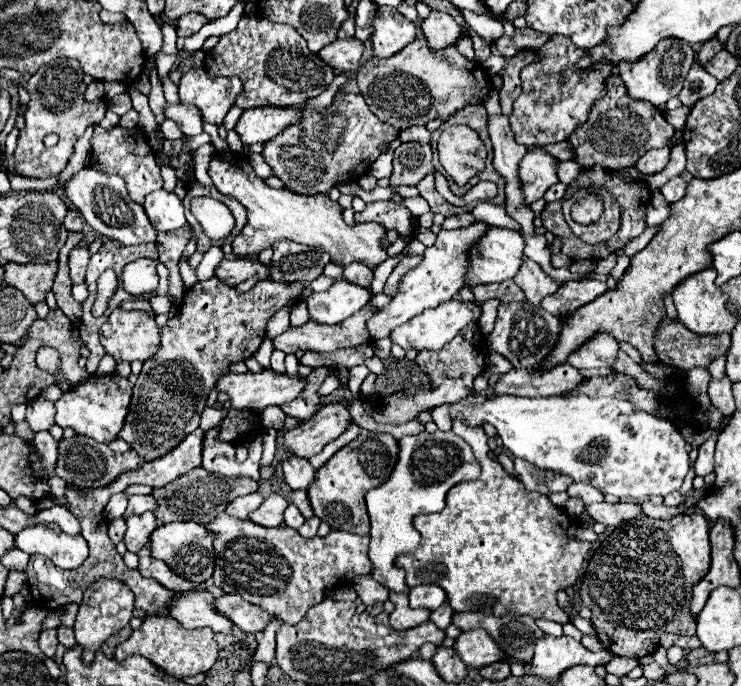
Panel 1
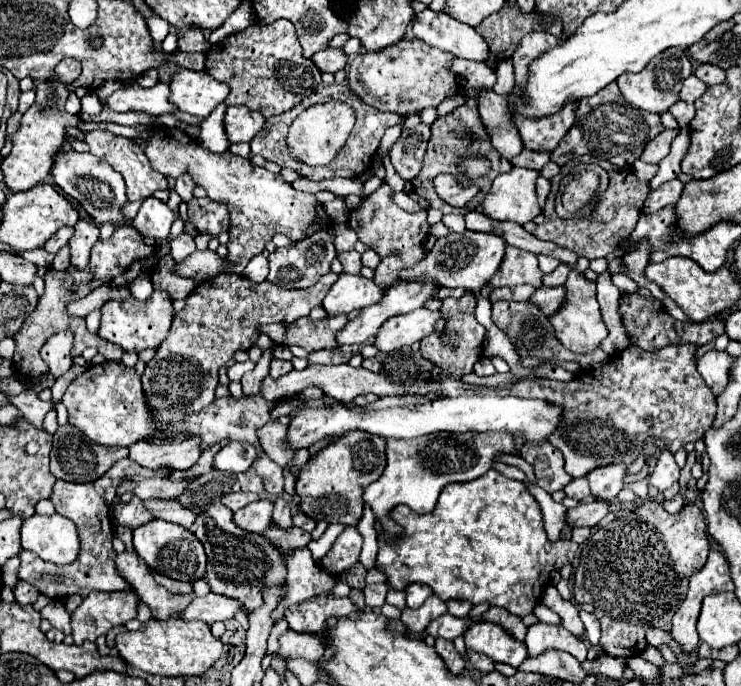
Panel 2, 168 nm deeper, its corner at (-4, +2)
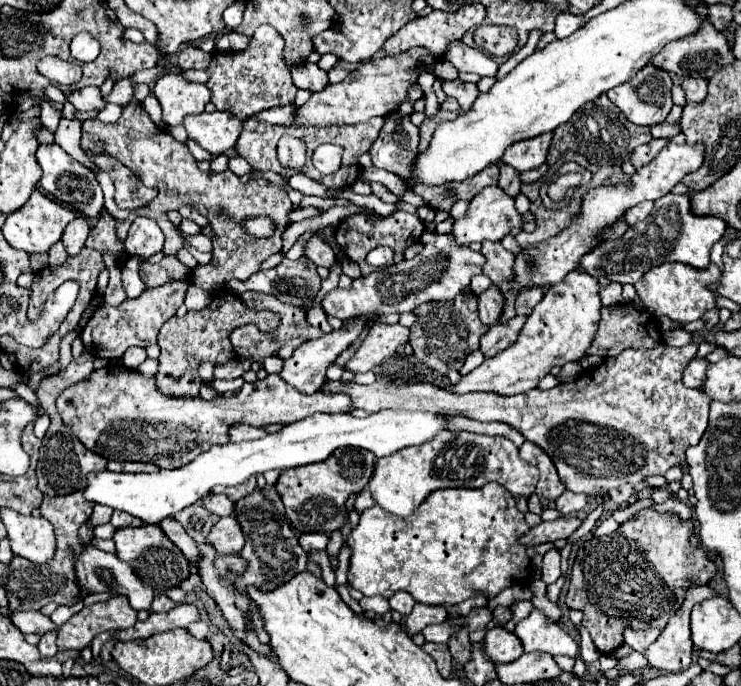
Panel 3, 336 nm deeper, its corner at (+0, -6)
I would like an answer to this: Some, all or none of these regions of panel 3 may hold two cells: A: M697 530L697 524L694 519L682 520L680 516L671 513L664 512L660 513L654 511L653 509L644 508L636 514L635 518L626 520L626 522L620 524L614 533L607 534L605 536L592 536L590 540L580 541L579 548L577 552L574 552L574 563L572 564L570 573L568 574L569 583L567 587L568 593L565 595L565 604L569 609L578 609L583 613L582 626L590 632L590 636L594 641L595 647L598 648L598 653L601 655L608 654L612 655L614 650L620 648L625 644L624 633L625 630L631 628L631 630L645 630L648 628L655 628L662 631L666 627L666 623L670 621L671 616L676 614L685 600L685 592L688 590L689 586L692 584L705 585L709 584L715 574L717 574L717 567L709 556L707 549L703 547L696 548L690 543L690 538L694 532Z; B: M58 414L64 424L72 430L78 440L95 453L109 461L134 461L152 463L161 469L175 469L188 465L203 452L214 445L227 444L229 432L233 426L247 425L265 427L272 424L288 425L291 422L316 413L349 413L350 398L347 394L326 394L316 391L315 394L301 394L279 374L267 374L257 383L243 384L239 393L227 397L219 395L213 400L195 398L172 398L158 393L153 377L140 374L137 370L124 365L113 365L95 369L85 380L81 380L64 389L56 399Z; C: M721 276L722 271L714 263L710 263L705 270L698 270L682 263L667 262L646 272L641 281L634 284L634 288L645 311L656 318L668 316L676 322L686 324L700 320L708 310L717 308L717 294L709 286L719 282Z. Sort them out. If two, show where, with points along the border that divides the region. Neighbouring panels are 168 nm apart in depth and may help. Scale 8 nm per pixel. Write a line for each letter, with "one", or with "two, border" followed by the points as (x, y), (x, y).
A: one
B: one
C: one

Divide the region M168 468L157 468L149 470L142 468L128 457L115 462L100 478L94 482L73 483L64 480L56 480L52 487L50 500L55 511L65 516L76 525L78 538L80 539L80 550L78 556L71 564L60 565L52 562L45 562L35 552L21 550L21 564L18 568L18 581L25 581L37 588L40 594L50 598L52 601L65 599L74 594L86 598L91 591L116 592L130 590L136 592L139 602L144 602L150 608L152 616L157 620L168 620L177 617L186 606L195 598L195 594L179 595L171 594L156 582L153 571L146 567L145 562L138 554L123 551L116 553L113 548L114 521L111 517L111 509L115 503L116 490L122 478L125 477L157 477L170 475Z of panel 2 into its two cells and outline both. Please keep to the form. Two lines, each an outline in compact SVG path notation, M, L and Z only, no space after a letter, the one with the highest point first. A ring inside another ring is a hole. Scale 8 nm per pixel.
M128 457L119 462L115 462L100 478L94 482L73 483L64 480L56 480L52 487L50 500L55 511L61 516L65 516L76 525L78 538L80 539L80 550L78 556L71 564L60 565L52 562L45 562L35 552L21 550L21 564L18 568L18 581L25 581L37 588L40 594L50 598L52 601L65 599L74 594L86 598L91 591L116 592L130 590L129 583L123 581L121 575L115 569L114 561L116 551L113 548L114 521L111 517L111 509L115 503L116 490L122 478L125 477L157 477L170 475L172 472L168 468L157 468L149 470L142 468Z
M123 551L116 553L114 566L123 581L129 583L133 592L138 595L139 602L150 608L152 616L157 620L168 620L177 617L195 598L195 594L171 594L156 582L153 571L146 567L138 554Z

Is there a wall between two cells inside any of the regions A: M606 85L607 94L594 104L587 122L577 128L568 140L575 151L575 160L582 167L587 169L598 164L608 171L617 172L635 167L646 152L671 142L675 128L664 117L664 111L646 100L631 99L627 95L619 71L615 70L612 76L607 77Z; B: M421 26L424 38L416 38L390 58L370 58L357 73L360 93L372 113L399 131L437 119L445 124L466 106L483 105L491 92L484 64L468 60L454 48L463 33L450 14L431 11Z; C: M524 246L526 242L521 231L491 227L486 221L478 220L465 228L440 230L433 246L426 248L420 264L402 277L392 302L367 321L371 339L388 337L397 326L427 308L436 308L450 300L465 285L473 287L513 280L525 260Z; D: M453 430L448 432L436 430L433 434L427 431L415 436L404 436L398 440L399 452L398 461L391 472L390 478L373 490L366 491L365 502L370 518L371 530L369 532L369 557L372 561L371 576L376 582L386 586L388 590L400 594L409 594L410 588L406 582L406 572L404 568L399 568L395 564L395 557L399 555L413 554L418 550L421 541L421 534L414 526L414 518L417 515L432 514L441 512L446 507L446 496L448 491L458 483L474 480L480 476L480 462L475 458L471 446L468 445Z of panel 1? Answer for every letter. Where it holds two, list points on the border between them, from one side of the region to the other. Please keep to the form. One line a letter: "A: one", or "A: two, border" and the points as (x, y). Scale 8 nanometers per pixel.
A: one
B: two, border (424, 37), (428, 46), (435, 50), (449, 45), (452, 46)
C: two, border (491, 227), (469, 250), (465, 278), (466, 284)
D: one

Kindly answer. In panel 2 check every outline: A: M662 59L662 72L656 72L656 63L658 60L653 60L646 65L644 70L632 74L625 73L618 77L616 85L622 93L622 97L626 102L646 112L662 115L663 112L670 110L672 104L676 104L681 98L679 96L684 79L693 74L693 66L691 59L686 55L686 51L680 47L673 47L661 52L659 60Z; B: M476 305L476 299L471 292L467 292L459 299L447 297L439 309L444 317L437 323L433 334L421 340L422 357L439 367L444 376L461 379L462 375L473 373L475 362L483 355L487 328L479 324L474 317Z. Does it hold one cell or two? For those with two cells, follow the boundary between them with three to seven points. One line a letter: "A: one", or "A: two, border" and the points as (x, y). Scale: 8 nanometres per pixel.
A: one
B: one

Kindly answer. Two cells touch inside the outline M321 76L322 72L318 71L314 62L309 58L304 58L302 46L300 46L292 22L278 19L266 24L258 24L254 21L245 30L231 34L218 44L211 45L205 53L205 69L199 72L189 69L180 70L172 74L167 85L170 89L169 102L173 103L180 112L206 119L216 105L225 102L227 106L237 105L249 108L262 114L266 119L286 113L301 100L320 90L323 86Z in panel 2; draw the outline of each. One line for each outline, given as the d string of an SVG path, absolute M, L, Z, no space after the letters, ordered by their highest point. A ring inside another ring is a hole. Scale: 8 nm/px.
M285 19L266 24L258 24L254 21L245 30L231 34L218 44L211 45L205 53L205 72L208 72L211 78L225 82L229 87L230 94L224 100L227 106L244 106L262 114L264 119L286 113L323 86L322 72L318 71L311 59L304 58L296 30L292 22Z
M183 69L172 74L169 102L180 112L206 119L215 106L230 94L225 82L211 78L205 69L196 72Z

